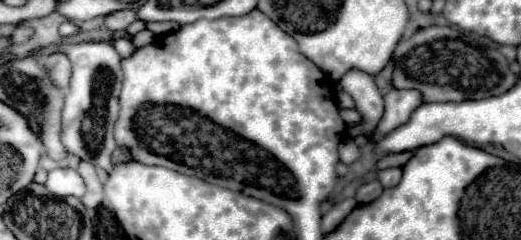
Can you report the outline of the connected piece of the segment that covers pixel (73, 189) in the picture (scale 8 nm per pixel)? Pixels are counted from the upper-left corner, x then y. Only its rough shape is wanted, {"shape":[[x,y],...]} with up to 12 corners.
{"shape":[[56,168],[44,186],[58,198],[82,198],[84,180],[72,168]]}

